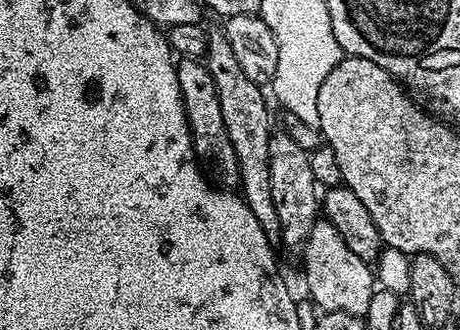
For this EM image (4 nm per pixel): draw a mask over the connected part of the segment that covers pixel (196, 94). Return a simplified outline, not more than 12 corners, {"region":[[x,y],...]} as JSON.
{"region":[[178,58],[187,126],[208,181],[239,184],[217,83],[202,60]]}

